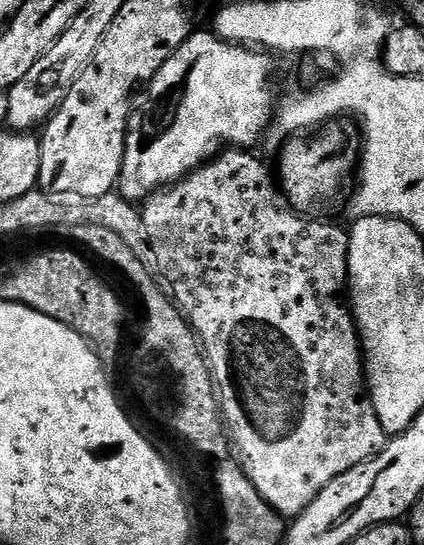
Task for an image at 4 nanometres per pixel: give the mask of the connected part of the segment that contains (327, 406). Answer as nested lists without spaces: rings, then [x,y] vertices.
[[[232,147],[211,158],[207,163],[197,166],[196,169],[192,170],[191,173],[185,174],[180,180],[173,181],[171,185],[165,185],[164,188],[157,189],[155,193],[151,193],[143,202],[142,212],[144,222],[146,223],[146,235],[150,235],[152,261],[157,269],[155,269],[155,272],[158,274],[159,280],[162,282],[163,288],[166,290],[168,296],[176,302],[176,308],[179,309],[185,319],[188,320],[189,325],[192,327],[192,332],[196,334],[202,346],[202,352],[212,374],[212,384],[216,391],[216,400],[220,402],[220,416],[224,419],[226,432],[231,444],[234,446],[235,452],[238,454],[238,460],[244,467],[244,474],[250,479],[250,483],[254,483],[258,495],[262,495],[262,499],[266,499],[266,503],[273,505],[281,517],[285,519],[295,519],[299,513],[306,511],[306,507],[310,507],[310,503],[314,503],[314,499],[326,486],[330,483],[334,483],[334,479],[338,479],[338,475],[342,475],[346,471],[358,467],[363,461],[369,461],[370,458],[377,457],[378,454],[384,450],[386,434],[382,423],[378,419],[378,415],[374,411],[372,399],[366,392],[366,357],[360,347],[360,335],[356,331],[356,318],[352,316],[349,302],[346,300],[346,290],[348,289],[349,230],[347,228],[343,229],[340,225],[332,225],[336,223],[333,223],[331,220],[306,217],[293,211],[291,208],[285,207],[283,204],[281,205],[282,206],[276,205],[276,193],[272,190],[272,179],[268,175],[267,167],[252,154],[252,151],[245,151],[240,147]]]

